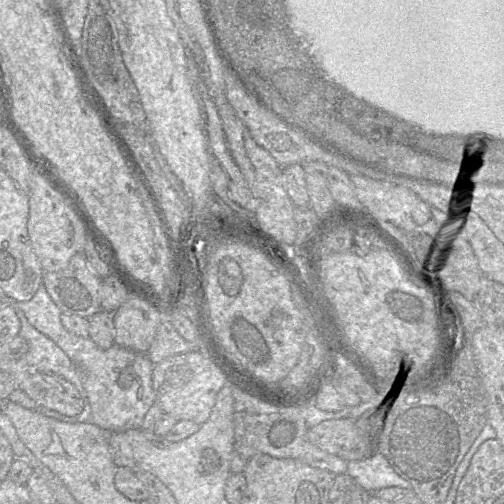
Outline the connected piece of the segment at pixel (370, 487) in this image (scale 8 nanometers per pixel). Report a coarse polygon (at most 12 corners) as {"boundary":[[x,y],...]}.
{"boundary":[[379,452],[347,461],[352,481],[368,492],[412,491]]}

